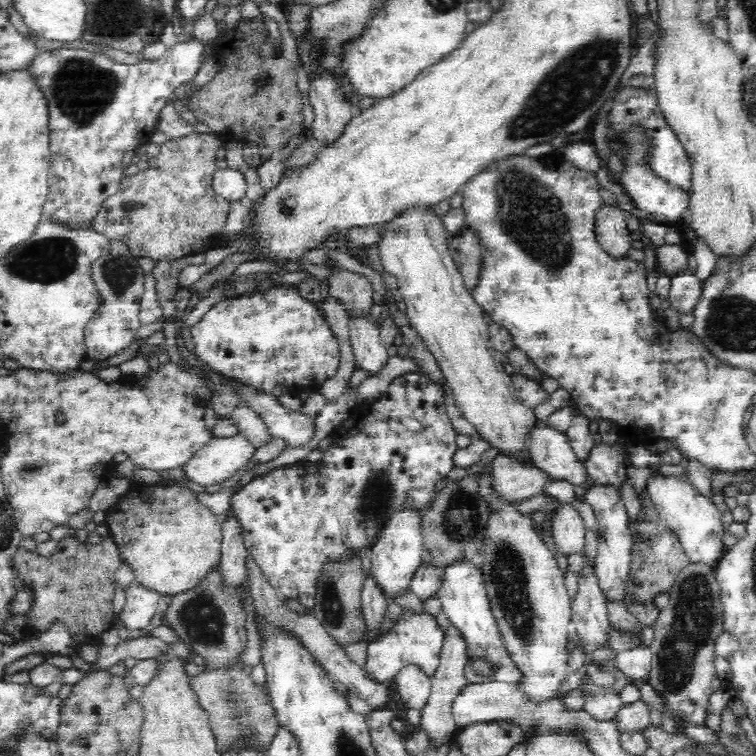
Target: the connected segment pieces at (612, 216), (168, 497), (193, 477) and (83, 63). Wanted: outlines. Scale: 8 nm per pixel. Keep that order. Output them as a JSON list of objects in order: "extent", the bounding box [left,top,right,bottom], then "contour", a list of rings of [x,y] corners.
[{"extent":[594,200,631,257],"contour":[[[603,200],[594,212],[595,237],[599,245],[614,257],[627,256],[631,248],[625,217],[618,208],[603,205]]]},{"extent":[105,479,221,596],"contour":[[[160,479],[156,484],[150,485],[136,485],[128,489],[124,494],[120,495],[116,501],[116,506],[106,512],[105,525],[108,526],[110,536],[116,546],[118,551],[120,551],[120,558],[122,562],[126,562],[127,566],[132,569],[135,576],[135,581],[140,583],[148,590],[155,590],[161,595],[174,596],[175,594],[180,594],[186,592],[197,586],[198,582],[214,568],[218,566],[221,561],[221,526],[216,522],[214,514],[200,503],[200,500],[194,495],[194,492],[190,488],[184,486],[174,486],[174,484],[168,484],[168,482],[161,482]]]},{"extent":[183,434,256,486],"contour":[[[244,434],[214,437],[183,466],[188,480],[202,486],[220,484],[256,456],[256,445]]]},{"extent":[27,38,216,229],"contour":[[[194,38],[190,42],[178,42],[176,46],[166,49],[161,58],[158,60],[147,60],[146,62],[140,62],[140,64],[119,64],[113,61],[110,57],[107,57],[102,53],[92,54],[88,50],[74,49],[61,47],[51,52],[39,52],[33,59],[32,62],[27,66],[28,75],[32,75],[32,79],[36,81],[36,87],[40,89],[40,94],[44,97],[46,105],[48,105],[48,138],[50,143],[50,164],[48,169],[48,185],[50,186],[50,192],[46,202],[44,203],[42,218],[52,221],[53,223],[58,223],[58,225],[69,228],[69,229],[90,229],[93,226],[93,220],[96,214],[99,213],[102,203],[109,197],[114,196],[122,183],[123,174],[123,162],[124,154],[126,152],[132,152],[136,150],[140,145],[150,143],[150,138],[154,134],[157,128],[159,114],[164,105],[167,103],[168,97],[170,97],[172,92],[180,86],[180,84],[189,84],[191,80],[196,76],[202,63],[205,62],[205,52],[212,48],[216,42],[210,42],[209,44],[204,44]]]}]

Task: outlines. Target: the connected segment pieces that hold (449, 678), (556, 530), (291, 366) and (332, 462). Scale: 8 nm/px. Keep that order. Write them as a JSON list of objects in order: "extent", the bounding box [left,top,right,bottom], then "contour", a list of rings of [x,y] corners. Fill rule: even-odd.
[{"extent":[414,624,468,750],"contour":[[[451,624],[450,628],[446,630],[444,634],[443,647],[441,650],[441,658],[440,664],[438,665],[437,671],[430,678],[431,679],[431,693],[428,697],[427,703],[424,705],[424,708],[421,710],[421,721],[420,725],[418,725],[414,730],[424,731],[424,735],[428,735],[428,747],[430,749],[435,750],[442,745],[447,745],[448,743],[454,742],[456,738],[456,732],[460,729],[460,727],[456,724],[452,714],[453,702],[461,688],[468,685],[468,681],[462,674],[464,674],[464,666],[468,662],[468,647],[465,643],[464,637],[462,633]]]},{"extent":[546,504,584,557],"contour":[[[560,504],[552,514],[552,527],[546,537],[556,557],[584,552],[584,521],[571,504]]]},{"extent":[188,285,340,397],"contour":[[[282,285],[265,291],[240,292],[238,296],[215,304],[190,328],[192,336],[188,336],[188,340],[194,340],[194,354],[213,372],[279,397],[305,389],[318,389],[336,376],[340,360],[339,342],[326,322],[312,303],[298,295],[294,286]]]},{"extent":[229,372,457,610],"contour":[[[414,372],[405,373],[403,376],[398,376],[388,386],[388,390],[380,396],[370,406],[370,414],[372,414],[372,426],[370,424],[362,424],[358,422],[358,430],[356,426],[350,426],[348,434],[344,436],[346,430],[346,422],[342,422],[338,428],[333,430],[332,442],[328,446],[328,450],[324,452],[324,456],[317,462],[312,463],[302,460],[294,464],[284,464],[284,467],[272,468],[268,474],[257,476],[249,483],[235,491],[229,502],[242,525],[245,547],[249,555],[256,561],[256,566],[260,567],[262,574],[268,579],[268,582],[279,596],[287,599],[294,599],[306,608],[313,610],[315,604],[314,588],[316,586],[316,578],[320,576],[320,568],[326,560],[336,560],[346,549],[355,549],[355,553],[360,555],[361,550],[372,545],[373,537],[376,536],[376,528],[385,524],[386,518],[398,509],[400,504],[410,504],[416,506],[416,509],[422,509],[430,500],[432,494],[438,487],[445,482],[446,476],[453,468],[453,455],[457,450],[456,436],[457,433],[452,427],[452,422],[446,413],[444,405],[444,394],[436,384],[432,383],[426,376],[415,374]]]}]

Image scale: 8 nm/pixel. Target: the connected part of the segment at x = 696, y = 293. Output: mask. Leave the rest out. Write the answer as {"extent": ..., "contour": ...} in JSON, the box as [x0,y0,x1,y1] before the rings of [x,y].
{"extent":[668,270,703,314],"contour":[[[690,270],[671,277],[668,300],[674,310],[681,314],[692,313],[702,294],[703,281]]]}

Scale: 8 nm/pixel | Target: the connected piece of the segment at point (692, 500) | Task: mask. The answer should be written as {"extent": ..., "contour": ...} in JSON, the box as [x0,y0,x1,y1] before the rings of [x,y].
{"extent":[645,474,726,567],"contour":[[[656,474],[648,478],[645,489],[660,519],[676,534],[691,563],[704,563],[714,567],[725,553],[726,546],[722,543],[724,534],[721,513],[715,504],[702,496],[688,480],[676,476]]]}

